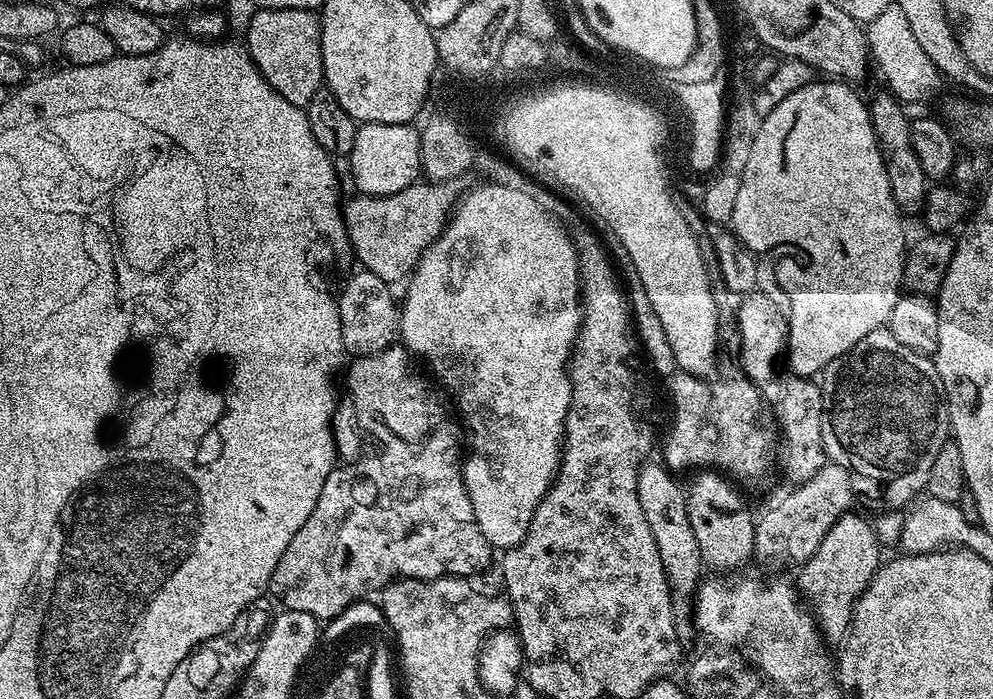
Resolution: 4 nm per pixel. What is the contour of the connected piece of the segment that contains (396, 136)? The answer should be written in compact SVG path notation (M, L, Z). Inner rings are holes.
M360 124L356 129L356 137L354 138L354 146L350 153L350 161L352 160L352 180L357 184L359 191L365 196L389 196L390 194L398 194L398 190L406 190L411 184L417 183L418 177L421 175L420 170L420 133L412 124Z

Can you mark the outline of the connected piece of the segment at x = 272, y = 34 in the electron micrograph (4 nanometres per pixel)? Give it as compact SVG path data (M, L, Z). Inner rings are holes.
M262 8L256 11L246 29L248 57L286 102L307 109L308 103L324 84L320 18L315 11L303 8Z

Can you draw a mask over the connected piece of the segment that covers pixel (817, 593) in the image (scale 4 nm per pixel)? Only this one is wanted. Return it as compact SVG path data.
M857 514L838 518L834 526L822 538L818 550L799 569L798 592L806 601L808 608L819 624L823 639L830 645L843 645L848 639L848 627L852 625L852 612L856 609L856 600L866 590L880 568L882 545L876 537L875 527L868 524Z

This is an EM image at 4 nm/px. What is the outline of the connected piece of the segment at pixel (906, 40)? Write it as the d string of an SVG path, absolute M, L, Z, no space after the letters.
M893 2L878 14L878 18L867 21L866 35L871 63L884 75L887 91L897 100L911 106L919 100L928 100L940 88L942 74L926 58L926 50L918 46L918 38L914 38L914 30L910 30L910 22L906 22L906 14Z

